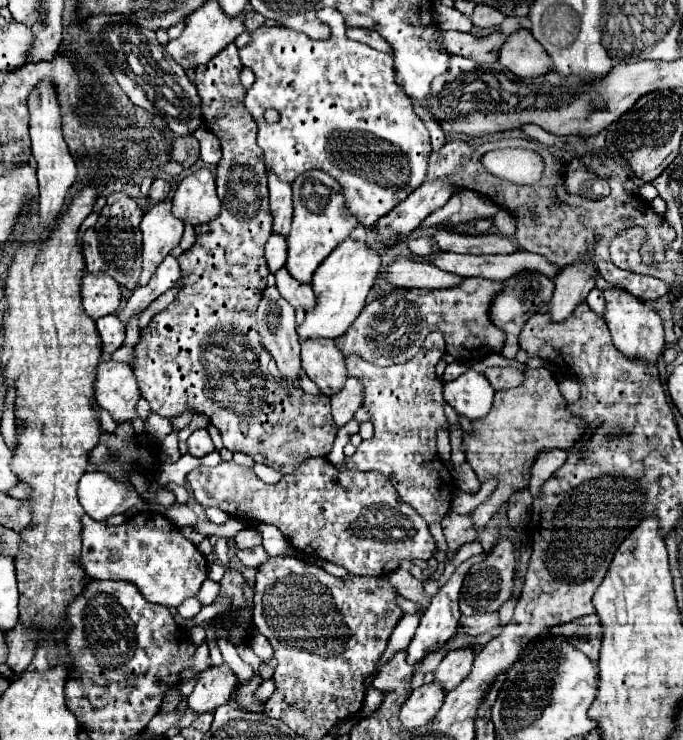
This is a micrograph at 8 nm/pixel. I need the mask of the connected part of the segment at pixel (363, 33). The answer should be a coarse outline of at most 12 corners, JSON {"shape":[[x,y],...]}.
{"shape":[[348,28],[352,40],[392,54],[392,46],[376,32]]}

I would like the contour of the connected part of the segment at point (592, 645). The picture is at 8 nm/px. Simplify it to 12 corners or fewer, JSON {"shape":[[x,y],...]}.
{"shape":[[596,614],[550,628],[596,664],[602,626]]}

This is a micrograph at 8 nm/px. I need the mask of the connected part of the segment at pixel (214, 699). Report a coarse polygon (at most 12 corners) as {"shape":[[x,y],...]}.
{"shape":[[226,664],[200,672],[188,708],[214,712],[238,680]]}

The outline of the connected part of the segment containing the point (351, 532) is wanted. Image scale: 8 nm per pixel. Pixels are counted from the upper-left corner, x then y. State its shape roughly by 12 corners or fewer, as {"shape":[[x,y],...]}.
{"shape":[[234,460],[194,498],[274,524],[352,574],[428,560],[428,524],[384,476],[304,460],[276,484]]}

